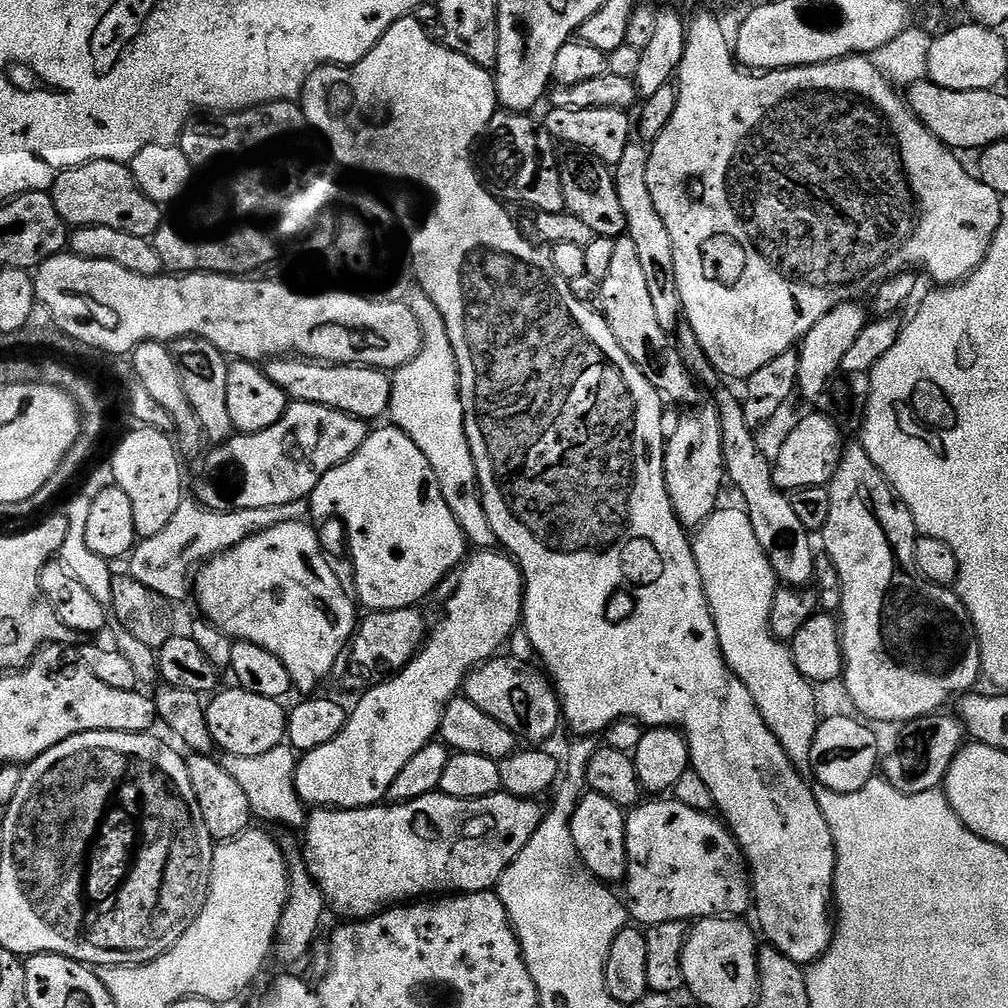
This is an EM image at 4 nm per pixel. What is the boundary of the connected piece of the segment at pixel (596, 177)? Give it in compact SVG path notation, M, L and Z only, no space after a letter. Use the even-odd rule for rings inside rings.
M568 150L568 153L563 153L562 163L560 166L560 177L562 178L562 188L564 190L564 207L567 211L573 212L578 218L582 218L582 222L586 222L586 226L590 226L590 230L594 230L596 237L611 237L615 238L618 236L625 235L628 231L626 226L626 214L622 210L622 202L618 199L618 190L616 189L616 177L614 175L613 169L609 165L603 164L599 158L592 155L590 152L585 152L583 150Z

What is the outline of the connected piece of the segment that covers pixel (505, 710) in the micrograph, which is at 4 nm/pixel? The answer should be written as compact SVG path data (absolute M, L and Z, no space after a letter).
M497 654L473 668L464 679L462 696L532 746L543 745L543 740L550 739L562 724L560 698L551 679L535 663L518 661L509 654Z

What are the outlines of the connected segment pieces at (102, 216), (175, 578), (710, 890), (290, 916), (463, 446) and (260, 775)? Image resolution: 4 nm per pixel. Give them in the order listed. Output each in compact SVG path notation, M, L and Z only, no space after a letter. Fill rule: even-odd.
M95 160L77 168L68 168L61 172L53 182L50 195L58 214L69 226L86 224L110 226L114 230L126 230L126 234L151 238L156 235L162 219L161 205L156 204L150 198L146 198L146 194L136 185L136 179L132 177L131 167L128 164L119 164L113 160Z
M185 498L178 506L174 518L170 518L170 526L162 530L162 534L154 534L154 538L143 538L137 543L131 553L132 568L130 575L142 586L148 586L154 590L154 594L162 594L170 602L177 602L184 595L189 595L194 584L194 573L200 565L217 556L219 552L225 552L228 548L238 546L246 538L254 534L264 532L268 528L278 526L282 522L305 522L312 516L312 506L308 500L292 502L292 508L281 508L280 506L262 506L258 510L238 510L237 512L209 512L203 504L192 498Z
M674 798L653 800L656 800L653 804L641 803L626 816L626 907L631 919L637 925L651 926L675 920L695 922L713 916L743 917L743 912L753 907L754 897L748 862L740 851L736 837L715 815L690 810L690 806L682 806Z
M295 835L280 836L278 843L284 852L284 860L288 863L288 901L282 910L280 925L276 931L276 943L274 945L275 959L280 959L284 964L300 964L308 956L316 935L320 932L320 923L324 920L326 905L324 895L318 886L318 882L312 880L310 870L304 861L302 844Z
M411 291L406 303L410 310L414 310L418 326L422 326L422 346L410 363L395 369L387 415L392 416L391 423L405 432L422 454L426 454L426 462L434 466L442 498L446 498L446 506L450 506L450 514L454 514L458 526L462 526L469 545L476 550L491 549L496 535L486 518L484 501L476 482L474 458L464 429L460 375L454 346L450 346L450 334L446 334L446 322L442 314L438 314L438 306L430 302L425 292Z
M282 743L273 750L258 755L244 756L223 752L216 761L226 771L226 774L230 774L238 782L238 786L245 791L255 819L262 819L272 824L282 824L290 827L287 828L290 830L303 829L307 824L308 810L297 794L296 788L298 756L291 745Z

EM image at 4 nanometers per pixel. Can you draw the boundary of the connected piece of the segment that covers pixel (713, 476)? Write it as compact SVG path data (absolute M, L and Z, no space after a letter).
M715 403L702 404L685 411L688 413L677 422L673 432L671 429L664 446L666 490L670 494L676 517L688 530L699 528L703 520L710 518L710 514L721 503L720 491L726 487L719 410Z

